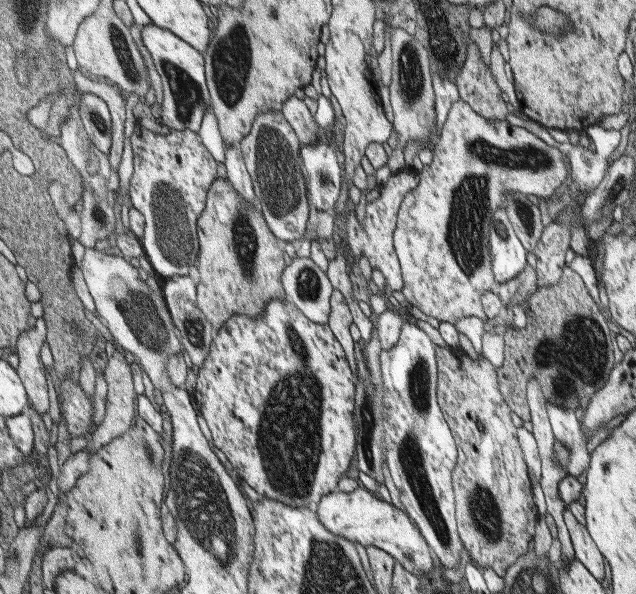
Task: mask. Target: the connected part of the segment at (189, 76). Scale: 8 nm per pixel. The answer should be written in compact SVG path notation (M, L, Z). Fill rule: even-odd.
M153 24L144 27L142 38L143 45L150 53L155 68L162 79L164 100L161 104L161 119L173 130L200 132L205 113L207 112L207 109L213 105L207 82L206 59L204 59L204 54L197 51L194 46L190 45L187 41L184 41L184 39L178 38L172 31L157 27Z

